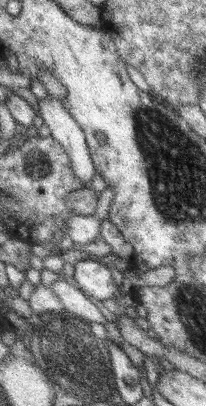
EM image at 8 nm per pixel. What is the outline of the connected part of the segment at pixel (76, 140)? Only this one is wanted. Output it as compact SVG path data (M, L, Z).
M44 95L38 99L38 115L48 127L50 136L68 156L71 172L80 180L79 191L88 191L95 169L80 126L70 117L62 100Z

